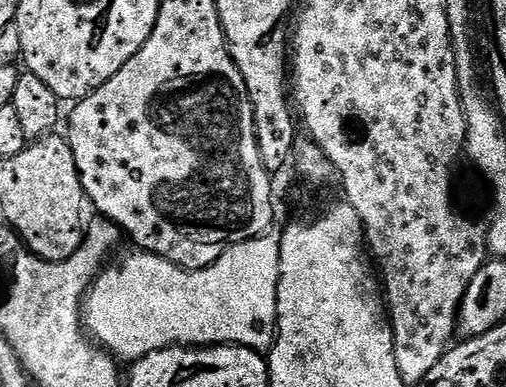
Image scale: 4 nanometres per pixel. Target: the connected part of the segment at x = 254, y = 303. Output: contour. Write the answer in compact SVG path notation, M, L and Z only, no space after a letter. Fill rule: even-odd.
M265 233L257 239L247 239L222 253L216 263L212 263L203 271L188 271L185 267L174 265L157 255L147 253L135 253L129 259L124 259L120 267L105 266L104 270L97 275L88 294L84 296L82 308L82 322L85 332L105 351L111 353L117 360L135 361L144 355L155 351L161 351L167 347L211 347L213 345L231 345L233 347L248 347L251 351L267 352L276 342L276 302L278 301L278 281L280 280L280 235Z

